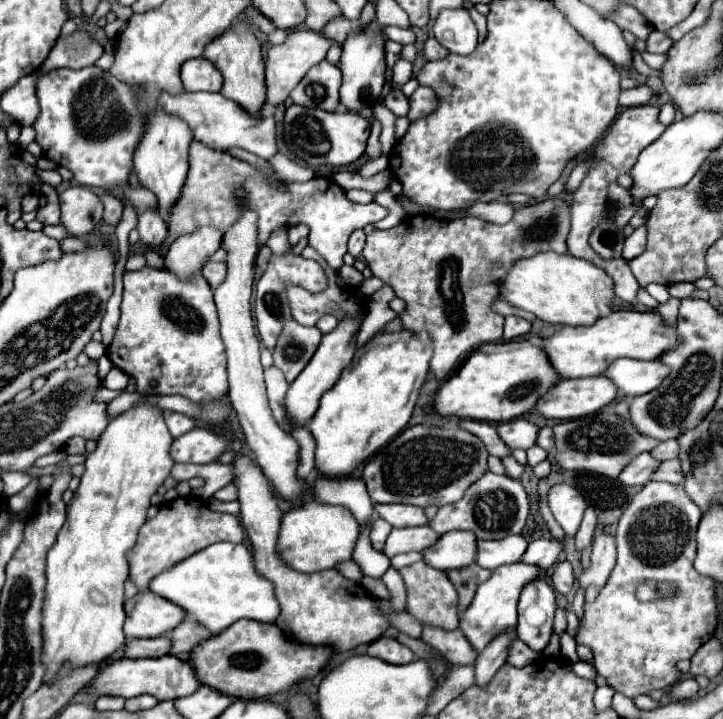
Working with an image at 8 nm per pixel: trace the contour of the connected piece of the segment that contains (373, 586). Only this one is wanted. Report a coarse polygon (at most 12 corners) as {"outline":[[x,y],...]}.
{"outline":[[364,576],[361,585],[374,597],[390,599],[380,579]]}

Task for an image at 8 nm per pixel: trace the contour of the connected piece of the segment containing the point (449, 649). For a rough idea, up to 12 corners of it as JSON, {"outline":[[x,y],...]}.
{"outline":[[424,624],[422,640],[450,664],[472,664],[462,632]]}

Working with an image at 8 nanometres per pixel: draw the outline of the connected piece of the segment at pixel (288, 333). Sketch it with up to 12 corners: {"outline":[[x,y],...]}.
{"outline":[[294,318],[272,348],[288,382],[310,362],[322,332]]}

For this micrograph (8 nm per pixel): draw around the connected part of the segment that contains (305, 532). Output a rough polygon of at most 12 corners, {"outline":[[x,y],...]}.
{"outline":[[342,506],[282,514],[278,556],[298,572],[352,556],[358,522]]}

